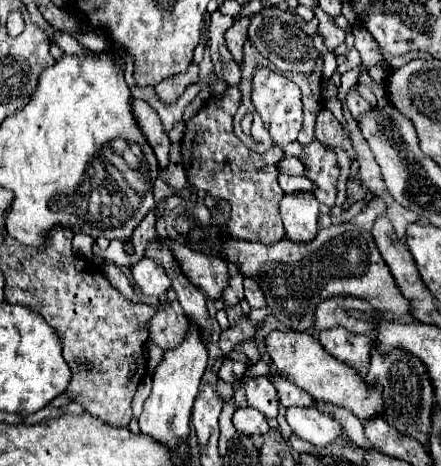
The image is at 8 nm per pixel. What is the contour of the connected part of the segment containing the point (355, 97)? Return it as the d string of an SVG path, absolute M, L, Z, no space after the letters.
M355 90L347 92L347 108L353 118L359 118L359 114L367 114L367 110L373 110L373 106L367 100L363 100Z

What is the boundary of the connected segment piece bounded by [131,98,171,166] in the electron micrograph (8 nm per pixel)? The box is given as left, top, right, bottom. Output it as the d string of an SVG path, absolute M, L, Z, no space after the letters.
M131 98L131 110L133 110L133 118L137 120L139 128L143 130L143 136L151 144L151 148L159 160L159 166L165 166L171 142L161 126L157 112L145 100L139 100L139 98Z

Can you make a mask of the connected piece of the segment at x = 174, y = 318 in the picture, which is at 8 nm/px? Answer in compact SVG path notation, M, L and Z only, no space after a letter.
M175 300L169 306L157 308L157 314L149 322L149 338L167 352L179 346L183 338L187 338L187 328L189 318L183 314L183 308Z

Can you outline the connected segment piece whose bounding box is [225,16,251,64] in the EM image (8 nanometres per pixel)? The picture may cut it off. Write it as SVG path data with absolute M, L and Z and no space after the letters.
M249 16L237 18L237 20L233 22L233 26L225 32L227 48L229 48L229 52L233 54L233 60L235 60L237 64L241 64L241 58L243 58L243 42L245 42L245 38L247 38L247 22L251 22Z

